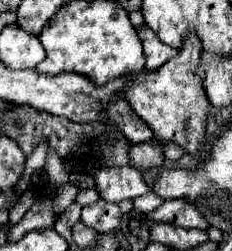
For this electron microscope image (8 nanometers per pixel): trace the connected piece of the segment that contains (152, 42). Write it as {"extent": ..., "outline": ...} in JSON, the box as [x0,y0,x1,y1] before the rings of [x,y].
{"extent":[137,25,179,71],"outline":[[[141,25],[137,31],[139,31],[139,37],[143,41],[143,49],[145,49],[145,57],[147,57],[145,69],[153,71],[179,53],[177,49],[167,47],[163,41],[159,41],[159,37],[155,37],[155,33],[151,33],[151,29],[147,25]]]}

